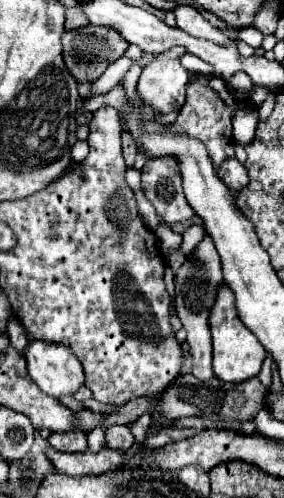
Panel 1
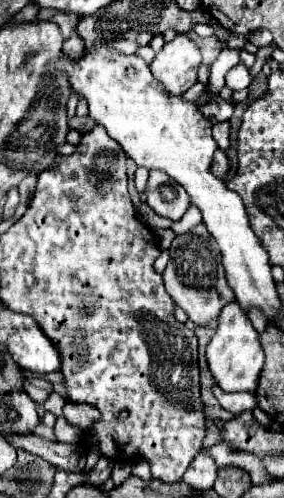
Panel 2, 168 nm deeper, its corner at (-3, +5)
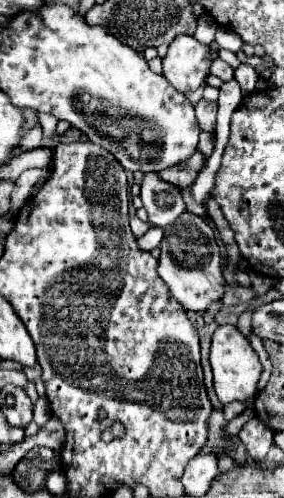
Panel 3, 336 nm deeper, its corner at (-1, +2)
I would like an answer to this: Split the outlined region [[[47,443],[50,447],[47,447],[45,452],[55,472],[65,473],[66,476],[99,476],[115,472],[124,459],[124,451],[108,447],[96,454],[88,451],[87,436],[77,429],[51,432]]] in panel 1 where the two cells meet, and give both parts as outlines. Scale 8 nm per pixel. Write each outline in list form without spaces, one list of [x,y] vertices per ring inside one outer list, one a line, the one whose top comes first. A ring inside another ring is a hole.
[[[69,430],[67,432],[51,432],[47,438],[50,447],[61,452],[85,452],[88,451],[87,436],[81,430]]]
[[[53,447],[45,449],[46,455],[53,464],[56,473],[65,473],[66,476],[99,476],[108,472],[115,472],[119,469],[121,461],[124,459],[124,451],[116,451],[111,448],[103,448],[101,451],[94,452],[61,452]]]

